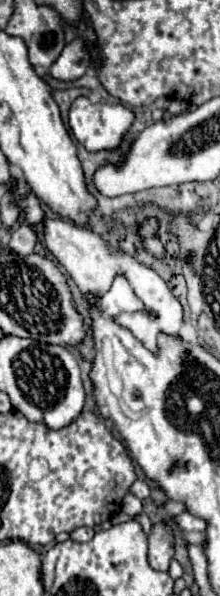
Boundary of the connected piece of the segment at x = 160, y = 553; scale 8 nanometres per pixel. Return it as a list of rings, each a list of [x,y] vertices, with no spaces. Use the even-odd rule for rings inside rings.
[[[158,522],[148,534],[148,560],[154,570],[168,570],[174,556],[174,532],[168,522]]]

